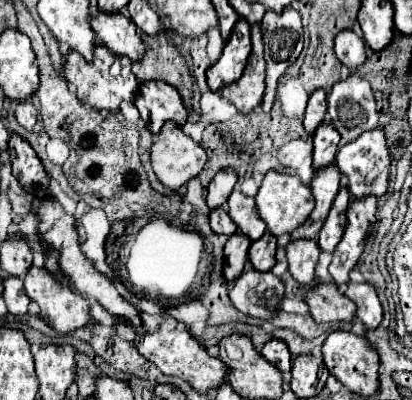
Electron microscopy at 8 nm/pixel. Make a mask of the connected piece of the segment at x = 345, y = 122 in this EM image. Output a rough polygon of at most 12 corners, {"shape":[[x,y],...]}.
{"shape":[[356,73],[332,87],[344,143],[378,127],[374,91]]}

